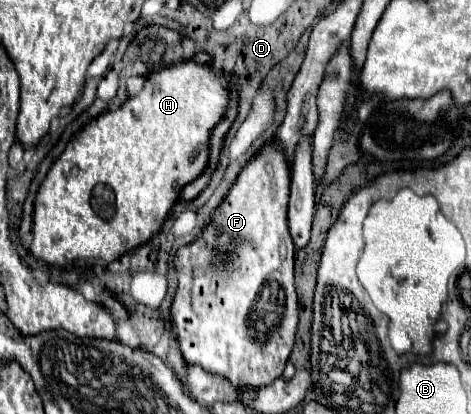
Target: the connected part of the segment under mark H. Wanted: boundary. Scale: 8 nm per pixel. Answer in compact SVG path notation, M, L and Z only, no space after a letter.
M190 58L190 60L178 62L178 64L170 66L170 68L158 70L156 74L150 74L146 78L142 90L136 96L128 98L118 110L104 112L104 114L100 114L98 118L88 123L80 131L80 134L68 142L66 150L60 154L60 158L48 170L40 190L36 194L36 202L34 202L34 226L32 226L34 240L32 240L32 246L30 246L32 254L38 260L44 260L44 262L48 262L52 266L88 268L88 270L92 270L98 264L100 266L108 266L110 262L118 260L122 254L126 254L126 252L138 248L140 244L148 242L162 228L166 216L170 214L170 208L178 202L182 188L186 184L194 182L202 174L202 170L206 168L208 156L210 156L210 132L224 118L228 102L230 102L230 78L224 76L224 74L216 74L208 62L196 62L194 58Z

